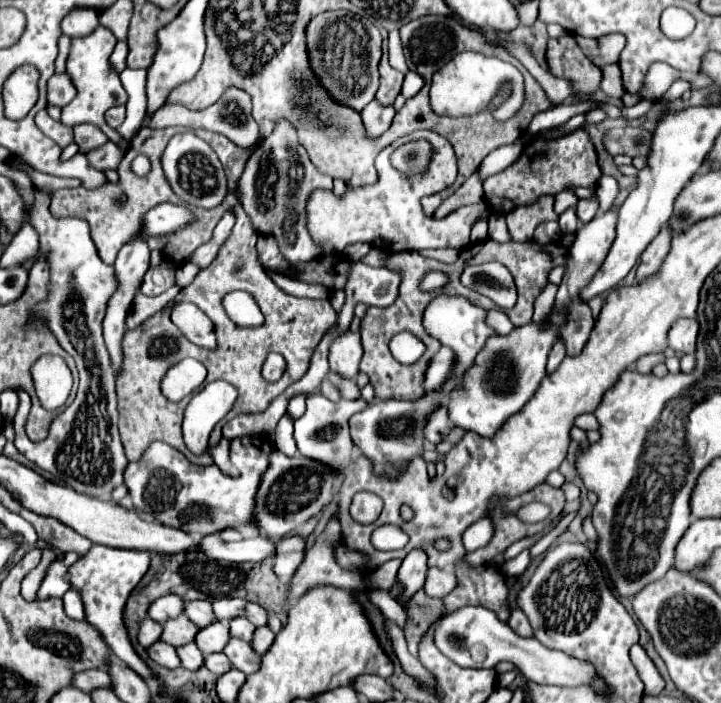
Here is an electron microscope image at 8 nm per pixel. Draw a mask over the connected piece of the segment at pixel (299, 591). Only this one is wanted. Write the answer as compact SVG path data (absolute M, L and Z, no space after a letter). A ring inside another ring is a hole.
M335 513L331 517L331 521L327 523L325 531L321 533L321 537L317 539L317 543L307 551L301 567L297 569L295 577L291 579L291 583L289 583L289 605L293 605L309 589L315 589L315 587L321 587L321 585L333 585L333 587L343 587L343 589L351 589L351 591L363 591L365 589L363 577L357 571L347 571L337 563L335 547L337 547L339 541L341 541L341 523L339 523L339 515Z

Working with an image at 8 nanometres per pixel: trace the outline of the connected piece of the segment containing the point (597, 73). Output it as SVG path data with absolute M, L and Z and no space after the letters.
M573 37L549 39L545 61L551 75L571 81L573 95L587 99L599 91L603 73L583 55Z

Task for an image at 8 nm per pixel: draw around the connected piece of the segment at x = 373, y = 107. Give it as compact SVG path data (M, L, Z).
M373 99L361 111L361 117L363 117L363 123L365 123L367 135L369 137L379 137L379 133L385 133L389 129L389 125L391 125L393 115L395 115L393 105L383 105L377 99Z

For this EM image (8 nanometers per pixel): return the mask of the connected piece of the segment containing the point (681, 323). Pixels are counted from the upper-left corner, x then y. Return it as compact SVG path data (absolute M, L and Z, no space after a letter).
M679 319L669 333L669 347L677 349L677 353L695 353L697 347L699 325L695 319Z

